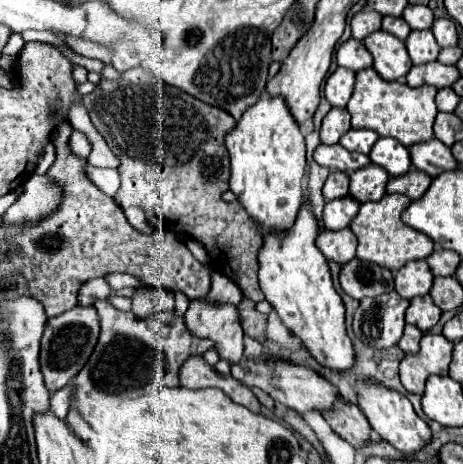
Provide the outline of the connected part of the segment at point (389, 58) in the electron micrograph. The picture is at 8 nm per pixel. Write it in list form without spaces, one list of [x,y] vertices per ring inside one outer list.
[[[374,32],[364,40],[364,46],[374,58],[374,70],[384,80],[400,80],[412,68],[404,42],[388,32]]]

